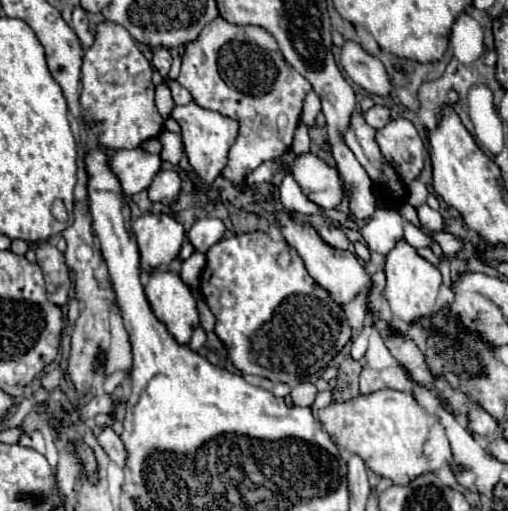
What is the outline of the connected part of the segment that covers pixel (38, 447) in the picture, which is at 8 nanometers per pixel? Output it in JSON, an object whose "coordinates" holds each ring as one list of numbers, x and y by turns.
{"coordinates":[[34,430,34,432,30,432,30,434,24,434,24,436,18,440,18,444,24,446,24,448,32,448,32,450,44,454,44,440,42,440,42,434,40,434,38,430]]}

